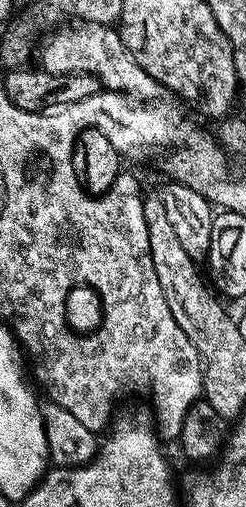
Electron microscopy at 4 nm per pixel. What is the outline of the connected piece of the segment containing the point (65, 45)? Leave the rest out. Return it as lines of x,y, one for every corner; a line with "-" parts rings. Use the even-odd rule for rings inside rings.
79,22
78,27
62,27
59,31
54,31
46,40
41,40
40,51
42,47
42,63
41,70
47,71
50,75
75,75
76,73
84,73
85,75
95,75
99,84
107,91
121,91
123,95
137,97
142,101
157,100
158,94
163,94
164,88
156,82
152,77
148,77
148,73
144,73
144,69
140,69
140,65
132,57
130,50
122,43
122,38
118,36
117,30
113,26
104,23
84,23

